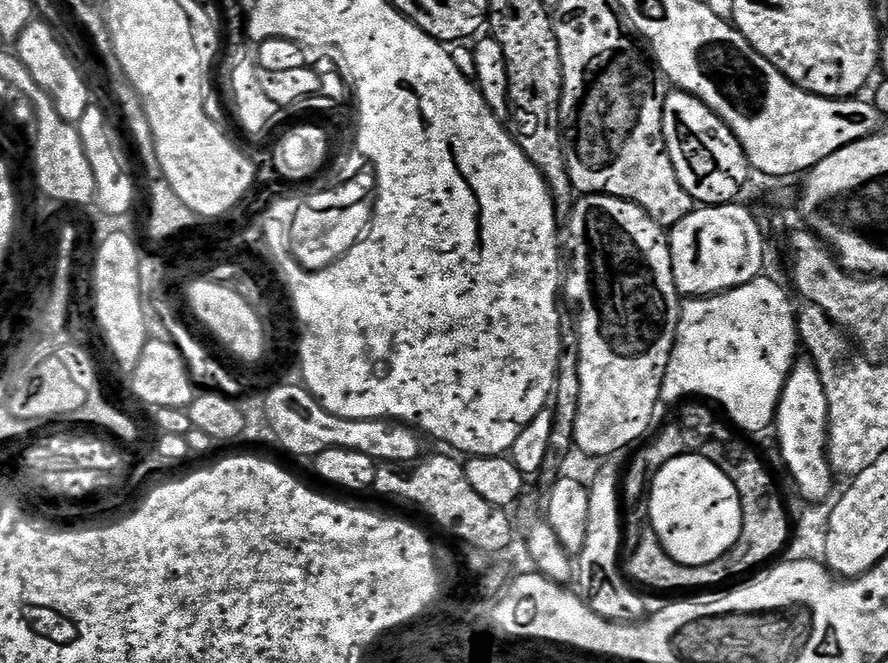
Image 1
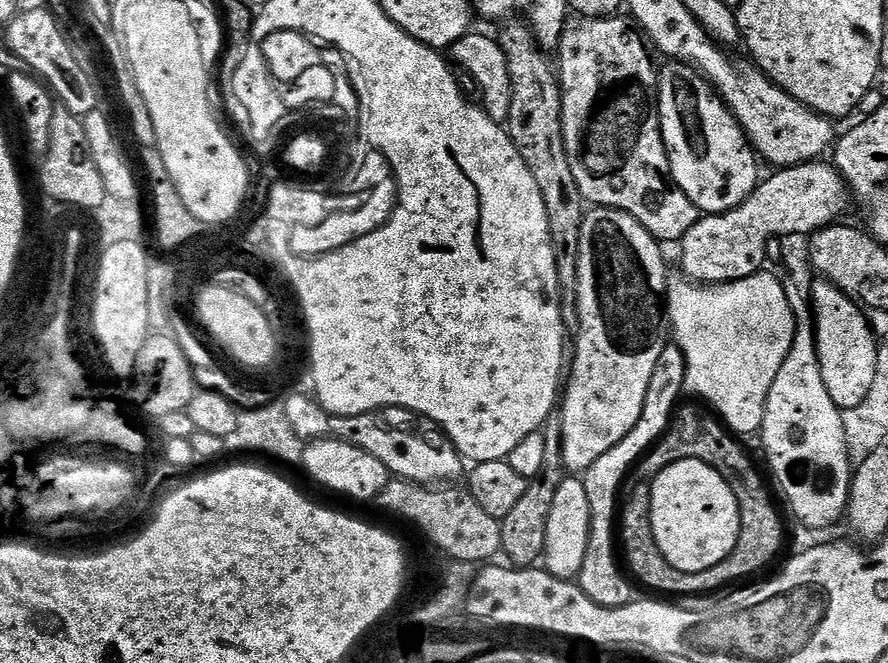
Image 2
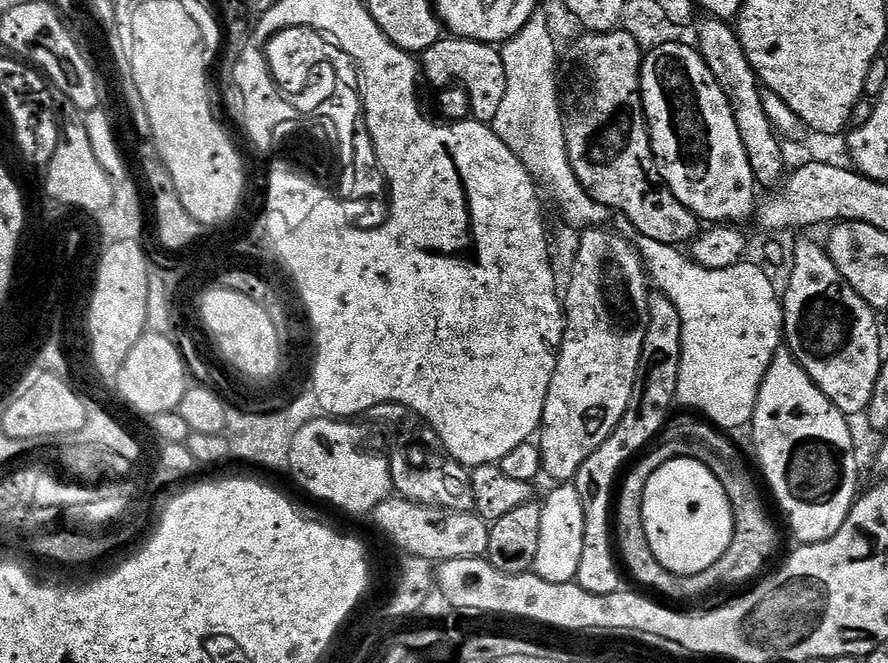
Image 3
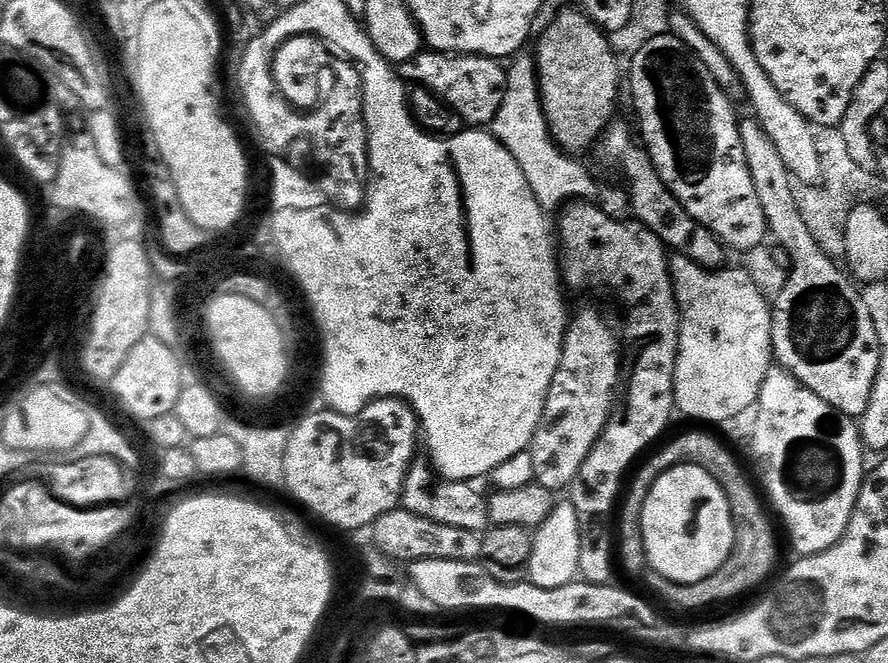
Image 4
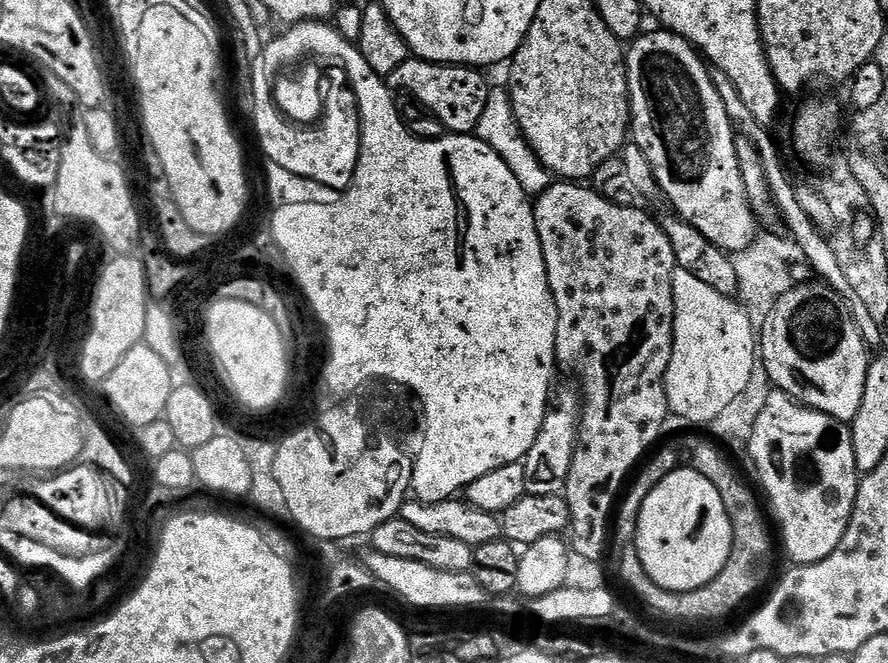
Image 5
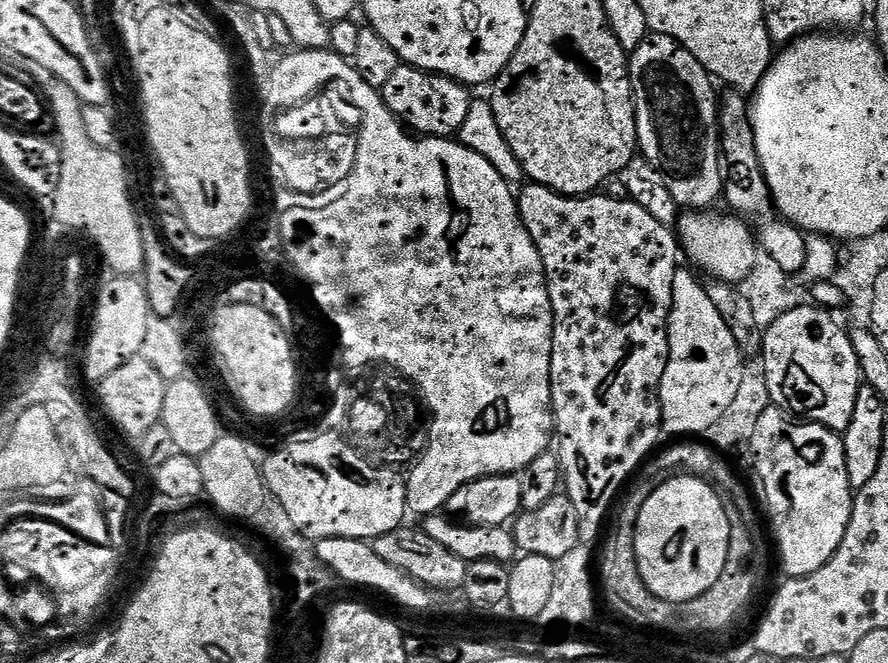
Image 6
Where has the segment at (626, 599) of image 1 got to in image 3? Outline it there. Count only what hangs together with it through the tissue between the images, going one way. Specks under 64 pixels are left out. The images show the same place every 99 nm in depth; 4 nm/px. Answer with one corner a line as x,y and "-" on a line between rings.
659,294
653,295
648,306
648,333
644,339
640,371
636,374
630,406
614,434
610,434
610,438
606,438
606,442
602,442
602,446
598,446
598,450
586,458
586,462
582,462
574,481
578,498
582,498
582,510
586,514
586,538
582,538
582,562
578,562
575,583
580,584
582,590
590,590
590,594
621,591
621,569
614,551
614,493
630,461
649,447
647,444
659,434
668,411
674,405
681,350
682,322
678,318
678,310
674,310
674,302

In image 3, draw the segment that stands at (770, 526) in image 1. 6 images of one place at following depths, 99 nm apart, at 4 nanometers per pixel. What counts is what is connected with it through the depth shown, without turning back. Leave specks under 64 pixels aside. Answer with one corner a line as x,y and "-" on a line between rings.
659,447
641,455
627,469
623,479
619,481
618,491
614,496
614,544
618,549
619,559
622,561
626,572
626,567
628,567
629,574
638,583
645,584
646,587
653,588
654,591
661,592
664,596
669,596
669,598
664,597
669,601
686,600
689,597
688,592
691,584
689,577
679,576
670,570
666,570
666,566
662,566
662,562
658,562
658,558
654,558
654,550
650,550
650,542
646,542
646,530
640,517
646,482
650,482
650,477
654,475
654,470
658,470
664,465
664,456
668,456
668,452
663,452

